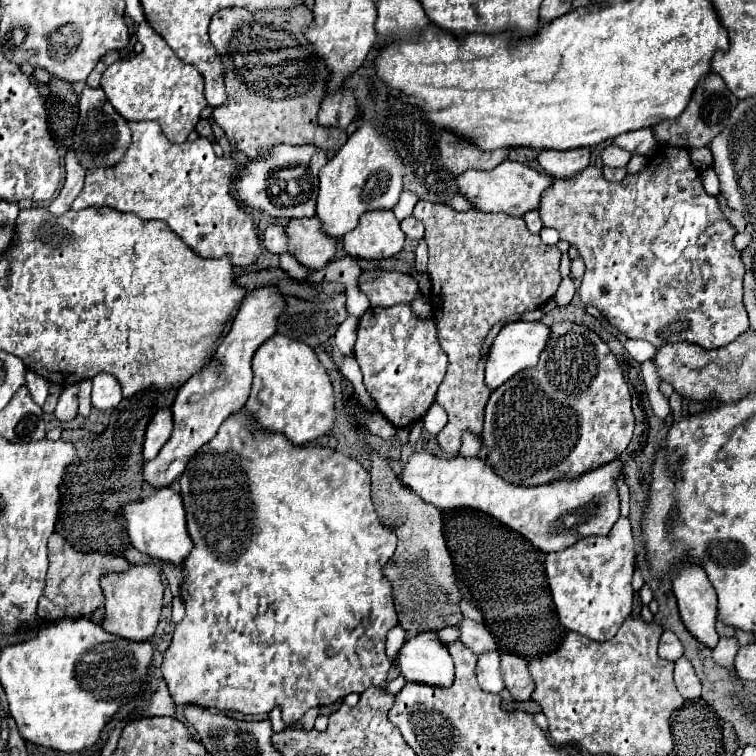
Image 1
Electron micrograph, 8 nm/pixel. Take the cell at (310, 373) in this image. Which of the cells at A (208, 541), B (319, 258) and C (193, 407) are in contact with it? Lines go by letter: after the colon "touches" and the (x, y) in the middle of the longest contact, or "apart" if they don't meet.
A: touches (274, 430)
B: apart
C: touches (252, 369)

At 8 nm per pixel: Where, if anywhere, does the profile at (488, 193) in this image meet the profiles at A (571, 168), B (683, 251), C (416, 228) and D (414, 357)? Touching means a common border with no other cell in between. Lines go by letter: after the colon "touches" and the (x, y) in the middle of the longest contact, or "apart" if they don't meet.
A: touches (549, 175)
B: touches (543, 192)
C: apart
D: apart

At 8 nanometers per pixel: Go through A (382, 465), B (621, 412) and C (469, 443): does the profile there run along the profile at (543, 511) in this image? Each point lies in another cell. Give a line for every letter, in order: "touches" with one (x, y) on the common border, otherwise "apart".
A: touches (418, 494)
B: touches (549, 482)
C: touches (468, 456)

